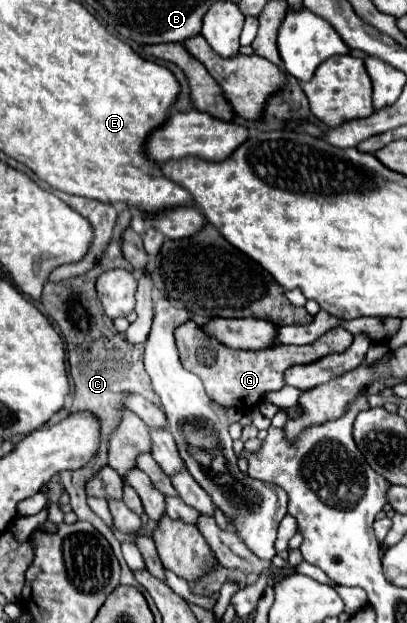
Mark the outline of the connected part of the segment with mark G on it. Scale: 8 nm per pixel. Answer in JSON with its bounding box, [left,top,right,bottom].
[174,322,354,410]

